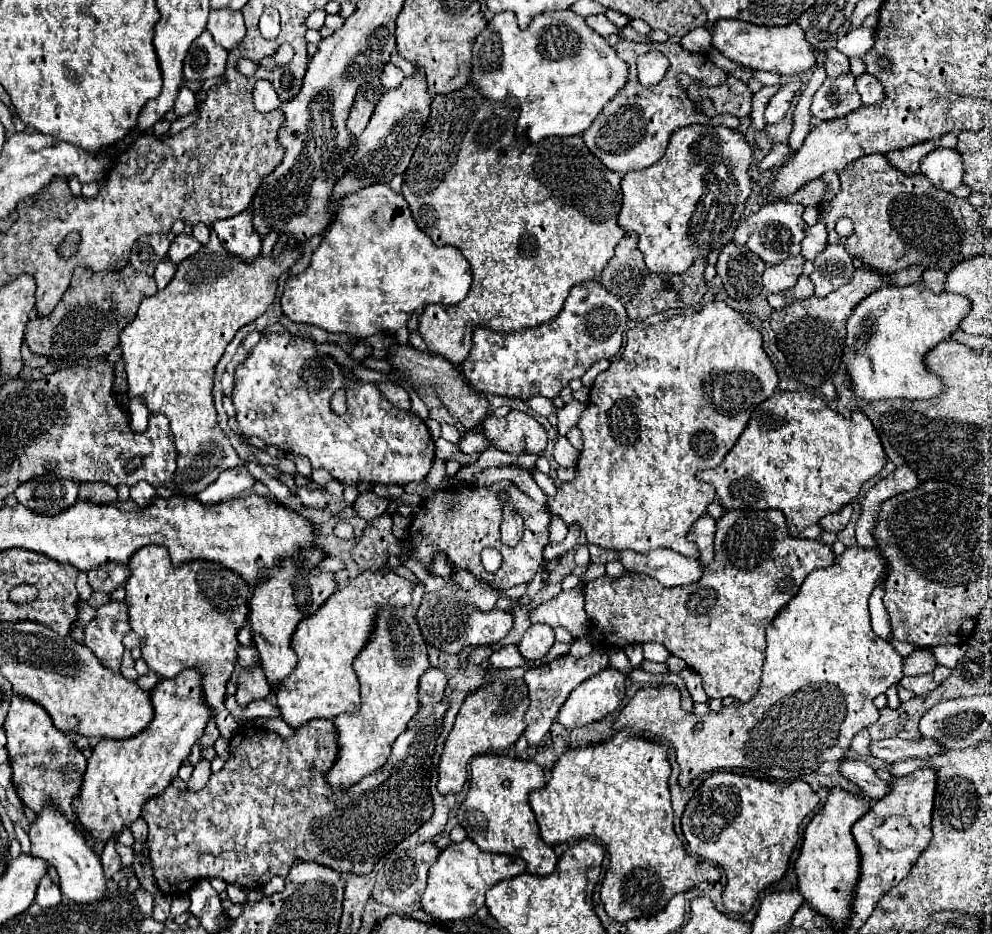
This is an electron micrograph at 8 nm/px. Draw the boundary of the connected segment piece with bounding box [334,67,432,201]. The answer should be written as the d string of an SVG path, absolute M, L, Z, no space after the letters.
M416 67L412 77L404 77L404 81L396 89L386 91L378 101L368 127L364 129L362 135L356 137L358 151L344 177L336 183L334 199L340 201L342 197L356 193L358 189L364 189L374 183L390 183L394 175L404 173L418 145L418 139L424 131L424 123L428 121L430 103L432 103L432 95L428 93L426 75L422 67Z

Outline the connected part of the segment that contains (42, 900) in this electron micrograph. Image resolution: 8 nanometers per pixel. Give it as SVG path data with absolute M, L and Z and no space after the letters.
M44 875L44 879L36 889L36 903L40 907L56 907L60 901L62 901L62 895L58 893L58 885L48 875Z

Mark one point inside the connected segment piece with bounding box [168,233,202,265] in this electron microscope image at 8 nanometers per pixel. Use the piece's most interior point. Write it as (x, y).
(184, 245)

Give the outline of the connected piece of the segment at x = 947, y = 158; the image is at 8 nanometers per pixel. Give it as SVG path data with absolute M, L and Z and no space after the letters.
M936 147L932 153L928 153L920 165L920 171L940 189L952 191L962 183L964 167L962 157L956 149L944 149Z

